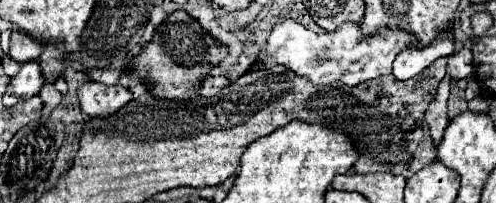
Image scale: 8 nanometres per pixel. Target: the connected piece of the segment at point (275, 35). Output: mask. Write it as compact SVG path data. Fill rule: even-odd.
M288 19L284 23L274 25L266 41L266 47L260 51L252 69L272 69L274 65L282 65L284 69L294 71L300 77L306 77L312 85L330 85L340 81L348 87L356 87L368 79L392 73L392 63L396 55L400 55L402 51L422 47L424 45L418 43L418 39L410 31L402 31L396 27L380 27L378 31L374 31L374 35L366 37L362 35L360 25L344 23L340 29L332 33L316 35L302 27L298 21Z

